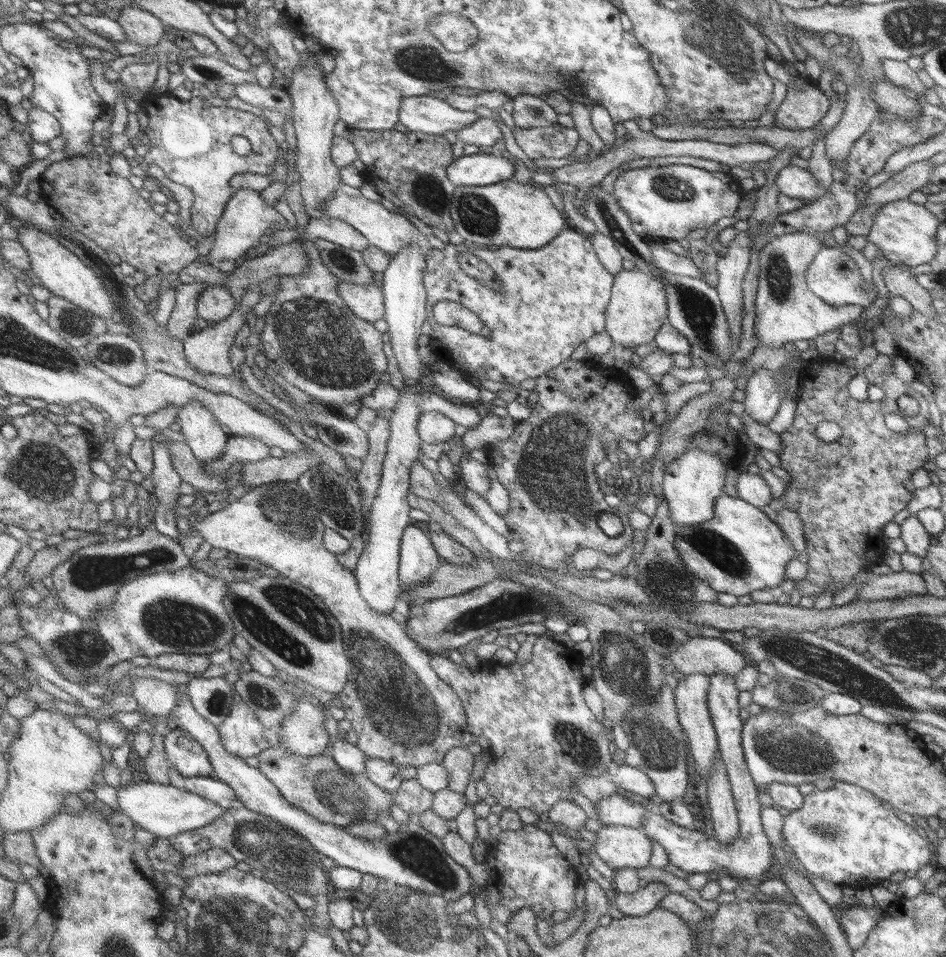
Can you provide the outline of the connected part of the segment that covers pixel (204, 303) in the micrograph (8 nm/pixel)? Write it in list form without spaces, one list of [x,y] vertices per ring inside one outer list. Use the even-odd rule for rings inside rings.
[[[210,285],[199,302],[199,313],[211,324],[217,324],[232,316],[240,306],[230,288]]]

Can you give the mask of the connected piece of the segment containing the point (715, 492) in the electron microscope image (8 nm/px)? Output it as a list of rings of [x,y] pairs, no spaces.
[[[693,444],[667,466],[663,493],[674,526],[693,527],[712,520],[716,499],[724,494],[725,472],[725,464],[719,458],[702,452]]]

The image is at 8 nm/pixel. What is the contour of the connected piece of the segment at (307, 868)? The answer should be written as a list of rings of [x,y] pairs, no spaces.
[[[248,807],[230,809],[207,827],[175,836],[169,841],[186,858],[200,854],[205,846],[222,848],[222,850],[228,850],[239,861],[250,864],[257,873],[265,875],[269,881],[285,884],[292,892],[296,890],[311,897],[323,893],[329,897],[332,896],[326,882],[320,882],[320,878],[324,878],[324,872],[326,872],[322,870],[325,866],[322,866],[322,860],[318,858],[322,854],[306,840],[306,837],[279,820],[274,820],[271,816]]]

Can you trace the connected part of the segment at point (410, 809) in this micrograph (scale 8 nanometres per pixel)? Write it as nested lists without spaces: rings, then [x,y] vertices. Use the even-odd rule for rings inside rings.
[[[417,778],[408,779],[395,792],[395,804],[412,817],[419,818],[421,814],[433,808],[435,796],[436,793],[420,784]]]

